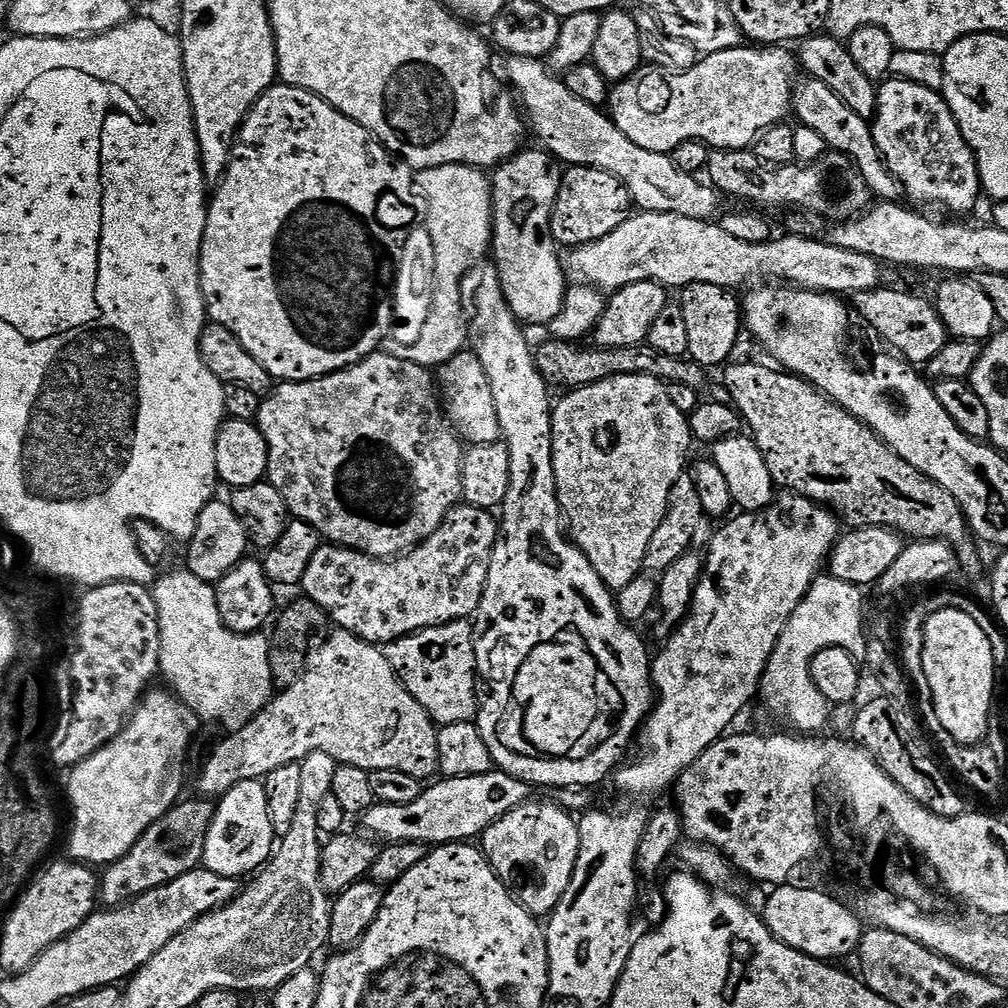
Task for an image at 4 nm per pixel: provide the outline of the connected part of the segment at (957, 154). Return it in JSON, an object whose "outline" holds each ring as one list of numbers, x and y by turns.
{"outline":[[885,79,876,90,876,115,871,126,872,141,878,146,880,157,900,183,903,195,913,200,913,205,937,204,948,212,975,210,976,203,982,200,976,154,966,138,962,138,962,130,940,92,930,90,930,86,918,86,918,82]]}

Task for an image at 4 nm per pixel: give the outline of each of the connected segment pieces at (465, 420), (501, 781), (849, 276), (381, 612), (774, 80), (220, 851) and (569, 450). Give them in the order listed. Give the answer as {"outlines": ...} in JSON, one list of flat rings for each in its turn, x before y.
{"outlines":[[[472,351,460,352,454,358,450,358,450,362,440,365,438,392,442,397,446,419,461,441,469,445,494,444,501,439,498,410,494,410,490,382,486,378,486,370,482,370,482,362,478,362]],[[499,770,486,774,474,774,466,778,450,776,429,783,421,791,420,797,409,804,379,802,373,804,370,811,363,813,362,821,364,820,365,826,369,828,367,831,377,841,389,844,418,842,429,846,439,846,472,842,495,820,502,818,510,810,529,803,528,792,530,792,530,785,526,781]],[[640,212,629,215,628,220,622,222,618,230,614,230,614,234,606,234,606,238,598,238,598,242,590,242,571,249,563,265,567,279,573,285,591,286,601,290,625,288,634,282,647,280,662,284,669,290,682,290,687,284,698,282,722,286,729,290,740,290,743,284,751,285,753,282,787,282,798,288,809,288,812,292,827,292,841,298,854,298,859,292,881,287,881,261,874,259,873,256,858,254,858,250,834,246,824,238,812,239,811,235,780,234,767,244,751,244,726,234,726,230,722,230,716,222,682,218,682,214]],[[461,503,459,506,451,508,448,511,448,517,442,522,442,526,438,526,438,530,434,530,434,534,430,534,430,538,423,540,411,552,395,558,381,558,378,556,368,556,364,552,358,552,355,548,341,548,339,546,322,546,318,550,318,554,314,554,314,558,310,561,310,566,306,566,306,574,302,581,303,595,309,600,318,602,318,606,322,606,322,610,328,616,329,621,337,629,354,634,363,640,369,640,377,646,387,646,393,644,395,640,401,640,404,636,409,636,411,632,419,632,422,628,437,628,443,624,449,624,455,620,468,620,475,617,476,612,480,608,482,602,482,594,486,590,486,578,490,574,490,562,494,554,494,546,496,540,500,536,500,525,497,517,487,508,474,508,470,504]],[[741,46,721,52,709,52,697,59,695,66,685,72,641,66,636,73,630,74,611,89,606,108,618,130,622,130,622,134,626,134,626,138,630,138,634,146,642,146,642,150,671,154,687,140,700,140,712,150,748,150,766,129,785,123,793,111,792,93,798,80,798,60,788,51,784,46]],[[258,780,238,782,238,786,230,789,225,796,219,797,215,810,212,825,206,834,203,867,219,876,233,878,244,875,247,877,263,868,274,851,274,837,263,783]],[[622,374,614,378,606,378,602,382,594,382,590,386,573,388,565,391,563,395,561,400,555,401,552,409,552,453,554,454,554,478,556,479,556,493,560,499,560,510,566,521,566,528,570,533,572,543,579,546,582,554,586,554,590,566,594,566,598,578,602,578,605,586,619,590,630,586,630,582,634,582,637,576,641,575,646,550,650,546,650,538,654,538,654,530,658,530,668,509,670,490,674,490,674,482,678,482,678,478,685,475,684,463,688,460,688,451,691,450,692,444,694,445,692,425,686,413,678,410,674,402,670,402,668,385,653,376]]]}

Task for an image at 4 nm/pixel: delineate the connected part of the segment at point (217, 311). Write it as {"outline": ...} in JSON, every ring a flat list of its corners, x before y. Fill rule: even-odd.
{"outline":[[277,82,271,88,266,89,258,98,256,105,249,110,248,117,244,119,244,124,241,126,238,135,236,135,236,143,232,145,232,157,228,163,228,168,224,171,223,176,220,177,215,188,216,193,213,196,211,193,210,199,208,200,206,230,204,231,202,250,200,251,200,285,202,286,202,294,204,295,206,316,211,323,226,326,226,330,230,330,230,334,234,334,234,338,238,338,238,342,242,342,242,346,246,346,246,350,250,350,250,354,254,354,254,358,258,358,258,362,262,362,262,366,266,366,266,370,272,375,273,381,317,380,319,376,329,376,332,372,341,372,344,368,349,368,350,365,357,364,359,360,365,360,367,356,372,355,373,352,377,351,383,345,380,343,386,340,386,337,389,335,389,328,392,322,393,285,397,280,397,272,400,268,400,256,403,254,403,247,406,244,407,236,414,229,421,227,425,223,428,214,428,204,424,201,423,195,418,191,413,169,409,168,403,162,397,162,392,153,372,133,365,130,358,122,346,118,346,114,342,114,337,108,330,106,321,96,315,96,313,92,307,92,301,88,295,88,289,84]]}

